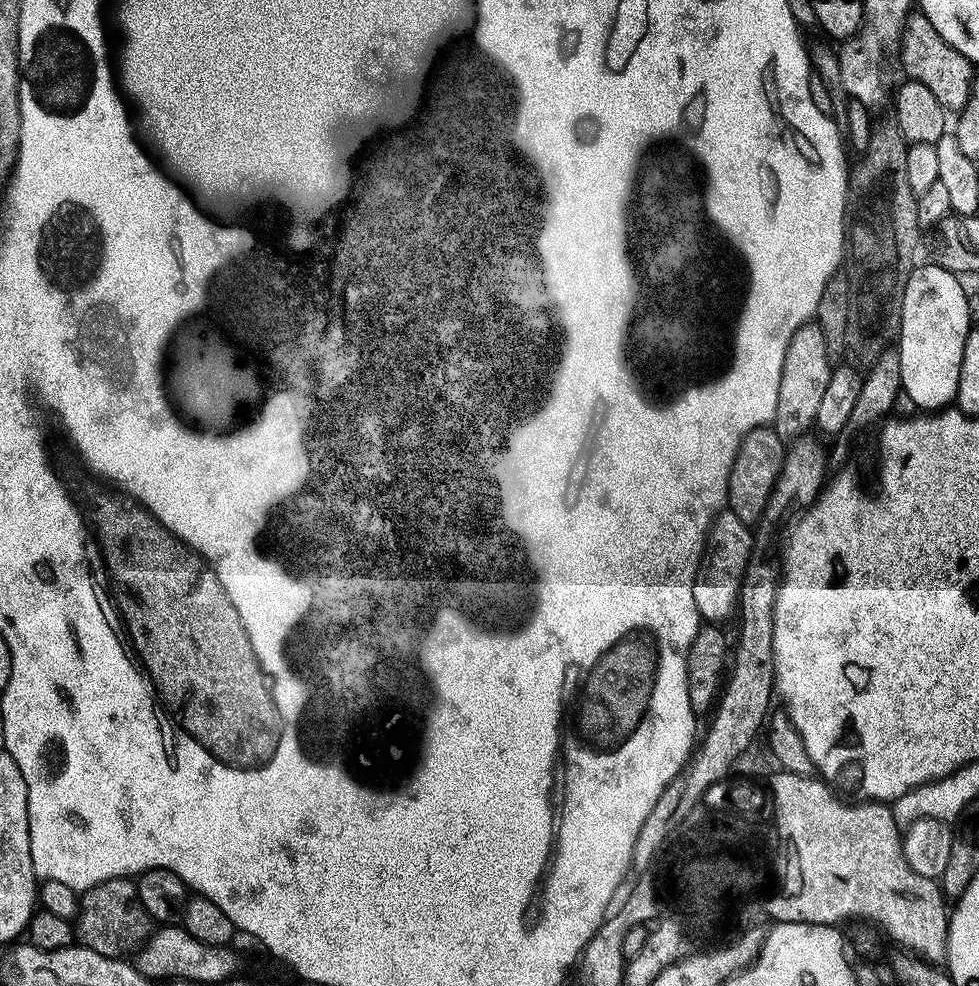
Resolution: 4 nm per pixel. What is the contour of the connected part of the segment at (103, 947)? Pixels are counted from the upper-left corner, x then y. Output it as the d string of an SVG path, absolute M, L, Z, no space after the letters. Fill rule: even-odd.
M116 876L113 880L103 880L92 888L83 889L80 900L80 909L74 915L74 936L79 943L90 950L98 950L98 954L128 958L143 945L144 941L152 935L154 922L146 914L146 906L138 898L138 890L131 879Z

